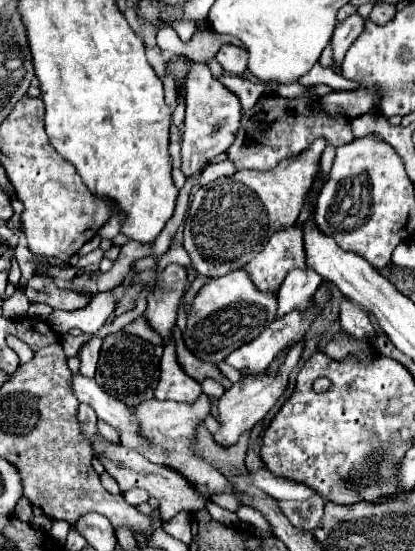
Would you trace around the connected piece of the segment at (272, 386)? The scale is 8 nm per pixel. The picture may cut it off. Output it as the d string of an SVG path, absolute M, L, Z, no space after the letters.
M298 342L292 350L290 350L290 356L286 356L286 364L282 364L282 376L258 376L258 380L246 380L246 376L242 378L242 382L234 384L230 390L224 392L224 396L218 400L218 424L220 424L220 430L216 434L212 434L214 442L228 448L232 444L238 442L240 434L248 432L254 428L256 422L260 422L268 410L276 404L276 400L282 396L286 384L288 384L288 372L296 366L298 358L300 358L300 352L302 352L302 342Z

